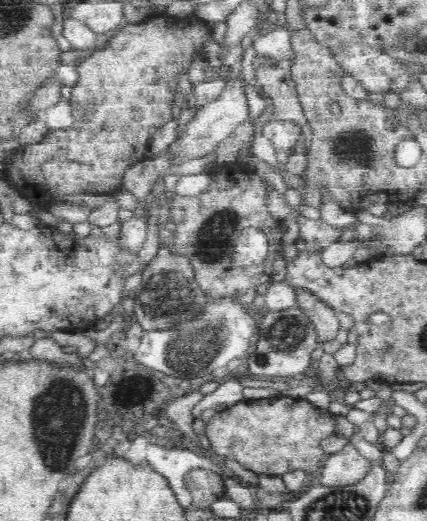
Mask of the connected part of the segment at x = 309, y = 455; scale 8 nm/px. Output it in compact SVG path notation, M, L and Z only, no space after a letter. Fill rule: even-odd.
M278 395L260 400L245 399L213 414L207 422L206 434L212 450L220 458L236 460L238 464L242 464L246 470L250 470L256 475L280 477L282 474L294 470L314 472L318 468L323 468L328 460L328 455L324 453L320 444L328 436L336 435L336 417L322 413L318 407L303 398L295 399Z

